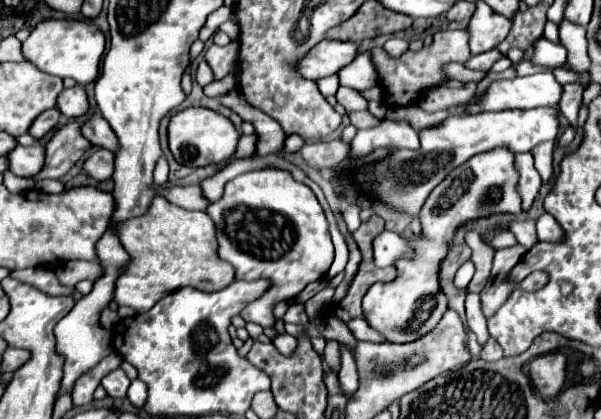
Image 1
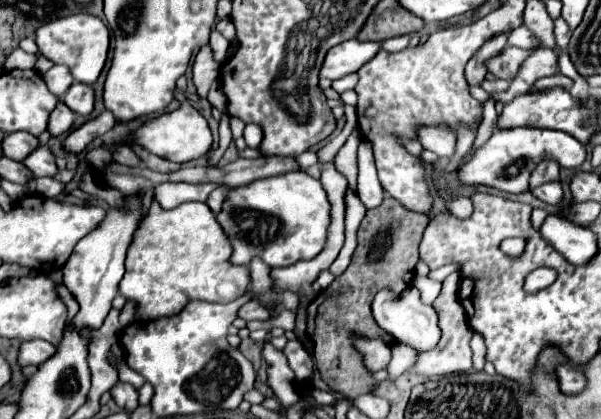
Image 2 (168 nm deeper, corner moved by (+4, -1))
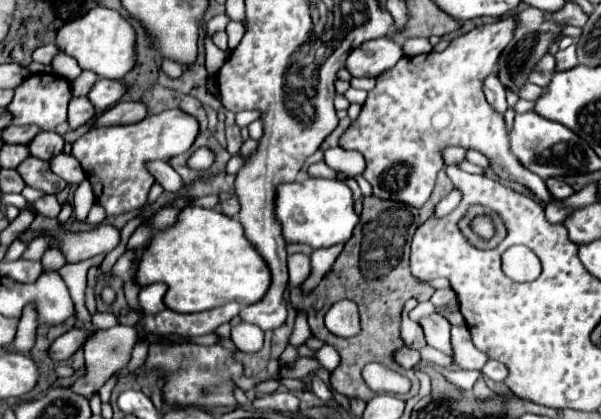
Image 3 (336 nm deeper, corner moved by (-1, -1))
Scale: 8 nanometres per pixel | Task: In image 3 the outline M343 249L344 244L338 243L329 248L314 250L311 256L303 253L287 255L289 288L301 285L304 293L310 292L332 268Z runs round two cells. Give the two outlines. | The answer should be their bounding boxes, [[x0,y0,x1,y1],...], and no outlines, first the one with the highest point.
[[301,243,344,293],[287,253,312,288]]

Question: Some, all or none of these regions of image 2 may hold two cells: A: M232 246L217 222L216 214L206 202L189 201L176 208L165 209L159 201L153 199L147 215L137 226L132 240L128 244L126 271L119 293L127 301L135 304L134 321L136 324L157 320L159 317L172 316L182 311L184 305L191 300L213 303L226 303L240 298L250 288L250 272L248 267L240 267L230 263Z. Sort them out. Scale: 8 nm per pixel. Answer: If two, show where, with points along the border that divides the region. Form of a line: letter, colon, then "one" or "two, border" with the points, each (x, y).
A: one

